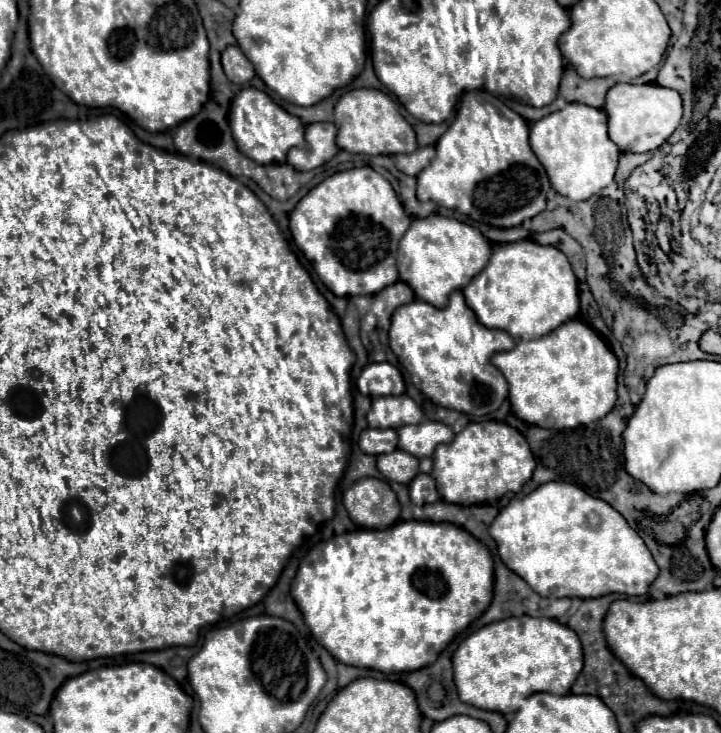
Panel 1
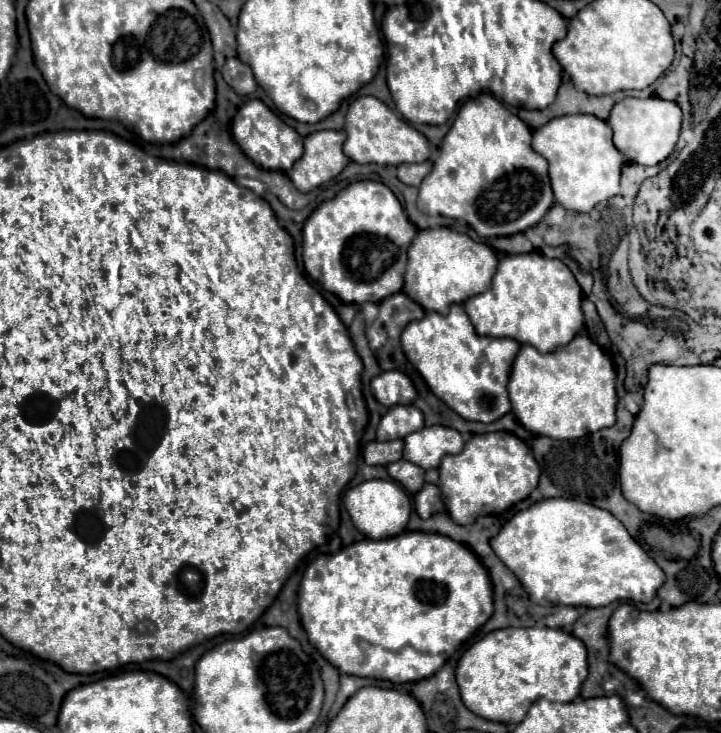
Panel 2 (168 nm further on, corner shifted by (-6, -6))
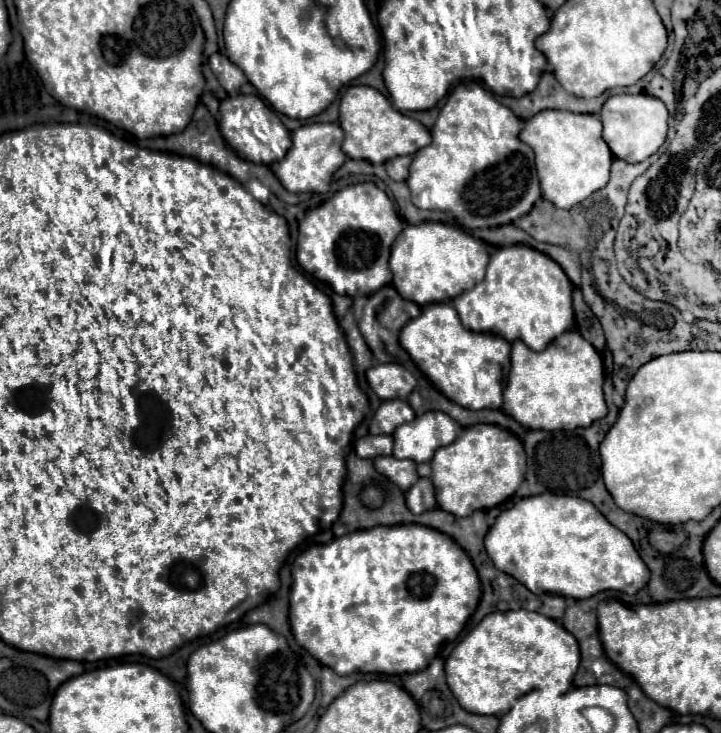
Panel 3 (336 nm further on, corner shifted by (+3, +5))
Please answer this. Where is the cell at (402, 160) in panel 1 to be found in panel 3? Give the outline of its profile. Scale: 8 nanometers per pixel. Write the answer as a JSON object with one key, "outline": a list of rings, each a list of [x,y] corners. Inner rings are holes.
{"outline":[[[396,156],[392,160],[388,160],[384,164],[388,176],[396,182],[404,182],[408,178],[408,168],[410,168],[410,162],[412,162],[412,156]]]}

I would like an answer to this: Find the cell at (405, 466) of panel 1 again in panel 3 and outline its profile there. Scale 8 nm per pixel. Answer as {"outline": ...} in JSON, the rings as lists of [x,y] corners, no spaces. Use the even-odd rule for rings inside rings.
{"outline":[[[378,456],[374,460],[374,466],[382,478],[396,484],[402,492],[406,492],[420,478],[416,474],[416,464],[412,460],[398,460],[394,456]]]}

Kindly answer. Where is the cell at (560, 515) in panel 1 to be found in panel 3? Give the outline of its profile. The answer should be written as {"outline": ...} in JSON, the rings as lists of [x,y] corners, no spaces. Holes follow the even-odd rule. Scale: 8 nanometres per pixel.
{"outline":[[[538,494],[518,500],[512,508],[504,510],[494,526],[488,530],[484,538],[484,548],[494,562],[494,566],[518,582],[522,582],[534,594],[556,594],[564,598],[584,600],[604,590],[618,590],[626,594],[636,594],[650,580],[650,572],[646,564],[640,560],[632,542],[624,532],[612,526],[594,504],[574,496],[558,496],[558,494]]]}

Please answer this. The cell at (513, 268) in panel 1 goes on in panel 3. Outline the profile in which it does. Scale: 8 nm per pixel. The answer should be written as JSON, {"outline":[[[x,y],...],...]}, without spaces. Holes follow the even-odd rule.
{"outline":[[[504,246],[498,248],[490,256],[490,264],[486,270],[486,278],[476,284],[470,292],[464,292],[454,300],[454,308],[464,324],[464,328],[472,332],[484,332],[484,334],[496,334],[504,336],[504,340],[524,340],[528,348],[532,350],[544,350],[556,336],[570,330],[574,326],[574,310],[572,310],[572,282],[564,274],[564,270],[546,254],[524,246]]]}

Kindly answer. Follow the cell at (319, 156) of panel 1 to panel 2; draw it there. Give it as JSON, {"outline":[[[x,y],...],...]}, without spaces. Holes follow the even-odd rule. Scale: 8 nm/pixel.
{"outline":[[[317,131],[305,139],[305,153],[293,165],[289,177],[299,191],[311,191],[337,177],[349,159],[341,147],[345,131]]]}

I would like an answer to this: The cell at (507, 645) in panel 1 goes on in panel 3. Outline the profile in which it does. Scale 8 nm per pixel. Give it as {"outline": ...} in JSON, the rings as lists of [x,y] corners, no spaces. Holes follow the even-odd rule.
{"outline":[[[530,610],[494,612],[488,614],[472,632],[468,632],[452,650],[446,660],[446,682],[466,712],[502,716],[504,712],[508,712],[508,708],[512,708],[514,700],[518,700],[526,692],[538,690],[540,696],[559,696],[568,692],[572,688],[572,678],[578,670],[578,662],[578,642],[558,622]]]}

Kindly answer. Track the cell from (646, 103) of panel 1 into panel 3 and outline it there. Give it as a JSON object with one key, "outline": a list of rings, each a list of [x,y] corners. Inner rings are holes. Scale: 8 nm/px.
{"outline":[[[648,94],[610,96],[602,106],[600,120],[604,124],[602,138],[608,144],[608,148],[612,150],[612,154],[620,160],[628,160],[630,164],[650,158],[666,140],[666,130],[668,130],[666,104]]]}

